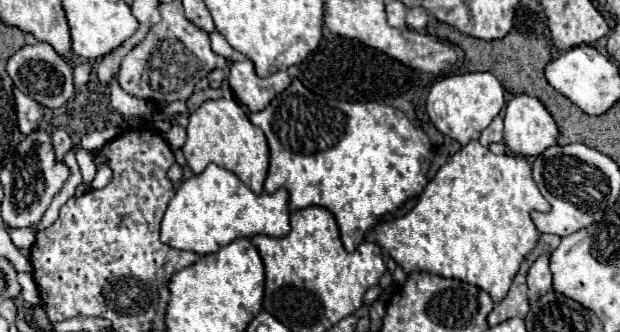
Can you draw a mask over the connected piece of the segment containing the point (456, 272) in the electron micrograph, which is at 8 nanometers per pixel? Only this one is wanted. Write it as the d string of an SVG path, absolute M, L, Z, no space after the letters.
M470 140L460 152L456 152L434 176L432 182L424 188L418 204L404 216L394 222L378 224L374 228L376 244L384 248L406 274L410 272L432 272L444 278L456 278L470 282L486 290L492 300L504 300L526 254L538 244L540 232L536 230L530 212L548 212L550 204L538 192L536 182L532 180L530 164L524 156L502 154L496 156L486 150L478 140Z

